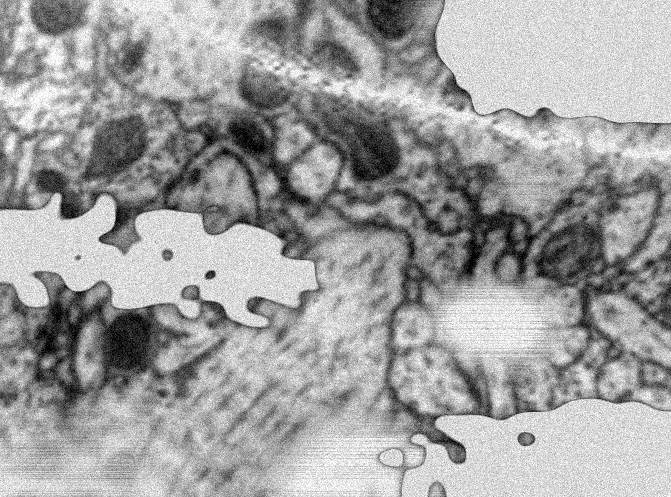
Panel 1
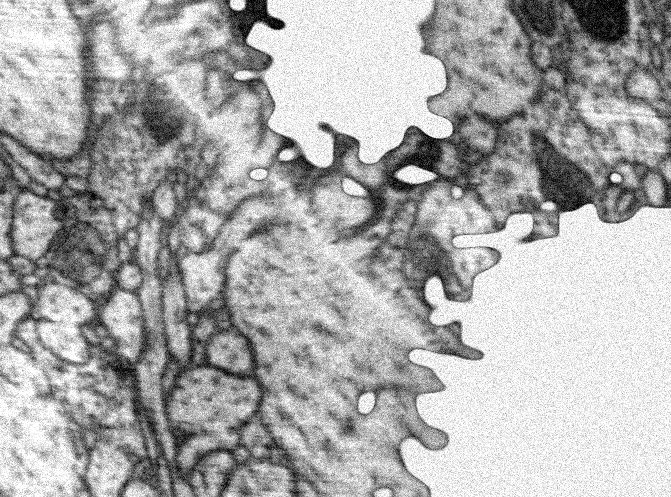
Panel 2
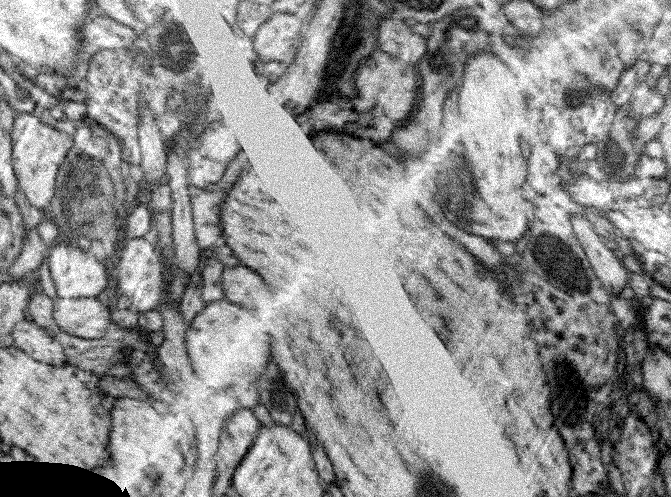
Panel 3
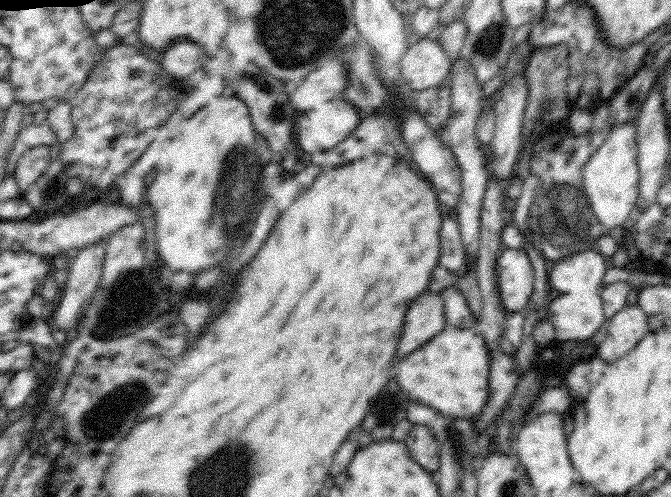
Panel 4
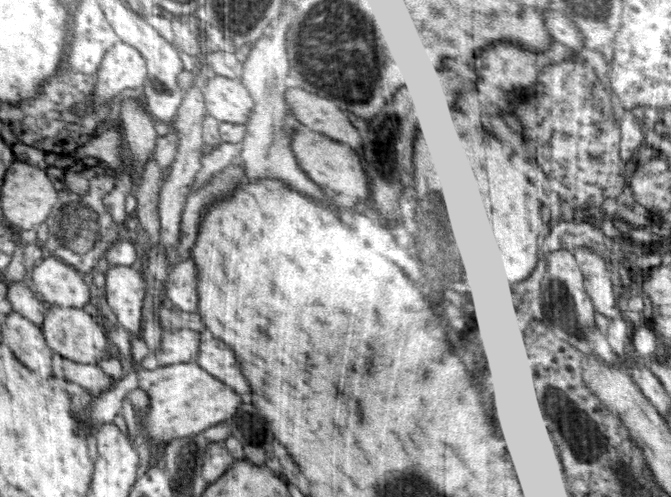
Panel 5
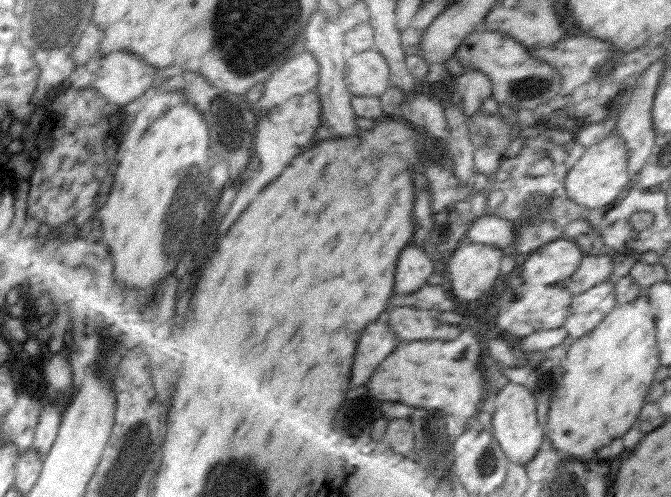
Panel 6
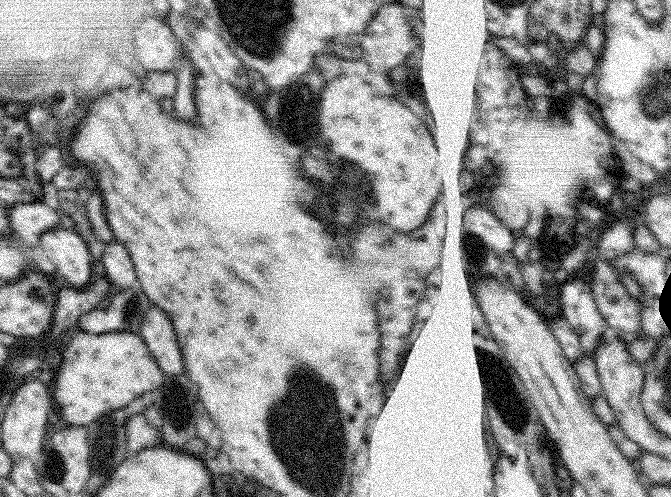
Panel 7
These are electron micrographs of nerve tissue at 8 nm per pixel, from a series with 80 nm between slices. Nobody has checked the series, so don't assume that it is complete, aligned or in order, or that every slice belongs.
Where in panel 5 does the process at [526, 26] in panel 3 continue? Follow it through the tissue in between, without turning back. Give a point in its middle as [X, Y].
[507, 67]

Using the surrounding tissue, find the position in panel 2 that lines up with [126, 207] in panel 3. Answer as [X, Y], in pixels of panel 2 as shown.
[114, 262]

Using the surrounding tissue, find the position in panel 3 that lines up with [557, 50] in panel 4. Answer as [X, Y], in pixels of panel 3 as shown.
[100, 55]

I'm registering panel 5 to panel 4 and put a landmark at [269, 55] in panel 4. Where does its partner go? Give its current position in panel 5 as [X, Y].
[379, 90]

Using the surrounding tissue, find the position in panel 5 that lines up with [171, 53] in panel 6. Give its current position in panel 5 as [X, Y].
[449, 39]

